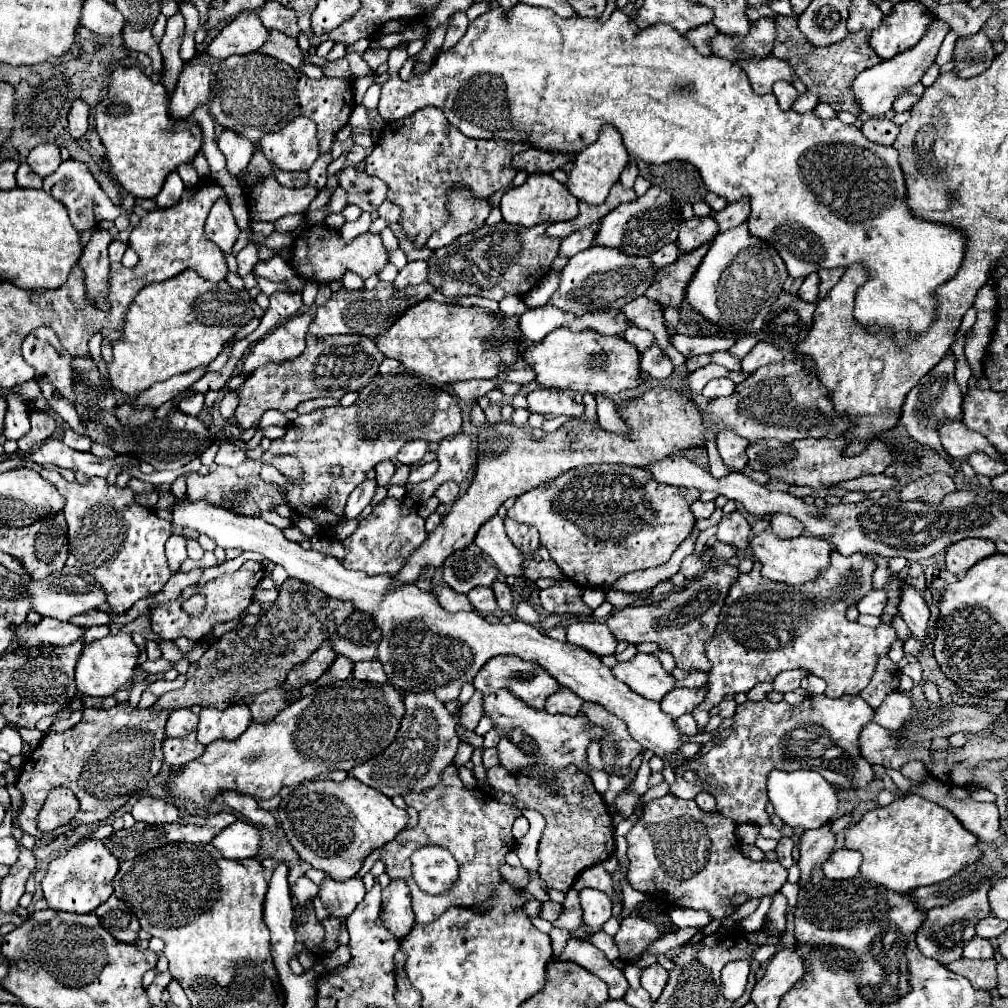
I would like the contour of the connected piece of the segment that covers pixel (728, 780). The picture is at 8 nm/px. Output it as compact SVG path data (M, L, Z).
M812 695L806 697L800 705L788 705L786 701L770 703L770 701L746 701L736 707L736 721L734 721L734 735L726 737L720 745L714 745L706 755L694 759L688 769L696 771L698 777L712 787L718 787L716 803L718 813L724 817L734 819L736 823L752 823L752 825L770 825L770 817L764 811L768 797L766 797L766 779L772 769L796 771L796 769L812 769L818 771L828 783L840 785L842 789L864 789L872 779L872 767L862 757L858 739L860 731L866 723L872 721L872 707L864 703L860 695L842 695L838 699L830 699L826 695Z

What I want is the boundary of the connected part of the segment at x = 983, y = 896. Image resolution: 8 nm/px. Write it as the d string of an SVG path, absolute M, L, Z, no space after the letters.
M984 881L976 891L972 891L968 895L952 901L950 905L930 909L926 919L924 919L924 923L916 931L916 943L918 943L920 953L926 955L926 957L932 957L932 959L936 959L936 961L940 961L944 965L960 959L964 945L974 937L976 921L990 915L990 909L988 909L988 889L990 889L990 883Z

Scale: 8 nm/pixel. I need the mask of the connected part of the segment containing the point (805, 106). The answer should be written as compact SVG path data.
M808 91L808 93L804 93L804 95L798 97L798 101L792 105L792 109L802 115L802 113L812 111L816 105L818 105L818 97L814 97L814 95Z

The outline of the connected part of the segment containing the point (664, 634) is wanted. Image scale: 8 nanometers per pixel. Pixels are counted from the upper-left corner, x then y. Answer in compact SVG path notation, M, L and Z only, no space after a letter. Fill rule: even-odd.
M718 563L706 569L698 579L690 581L686 587L672 591L662 601L650 605L638 605L638 607L624 607L620 611L610 613L606 625L610 627L616 641L628 641L632 645L654 641L660 649L672 653L676 667L686 671L688 669L708 671L710 661L704 655L704 643L714 635L720 609L736 577L738 577L738 567L730 563Z

